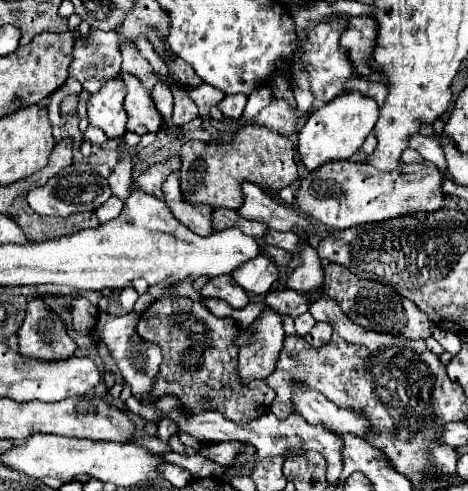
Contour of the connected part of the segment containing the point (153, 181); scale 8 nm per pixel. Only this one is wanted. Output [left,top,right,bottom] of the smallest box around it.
[133,158,179,198]

